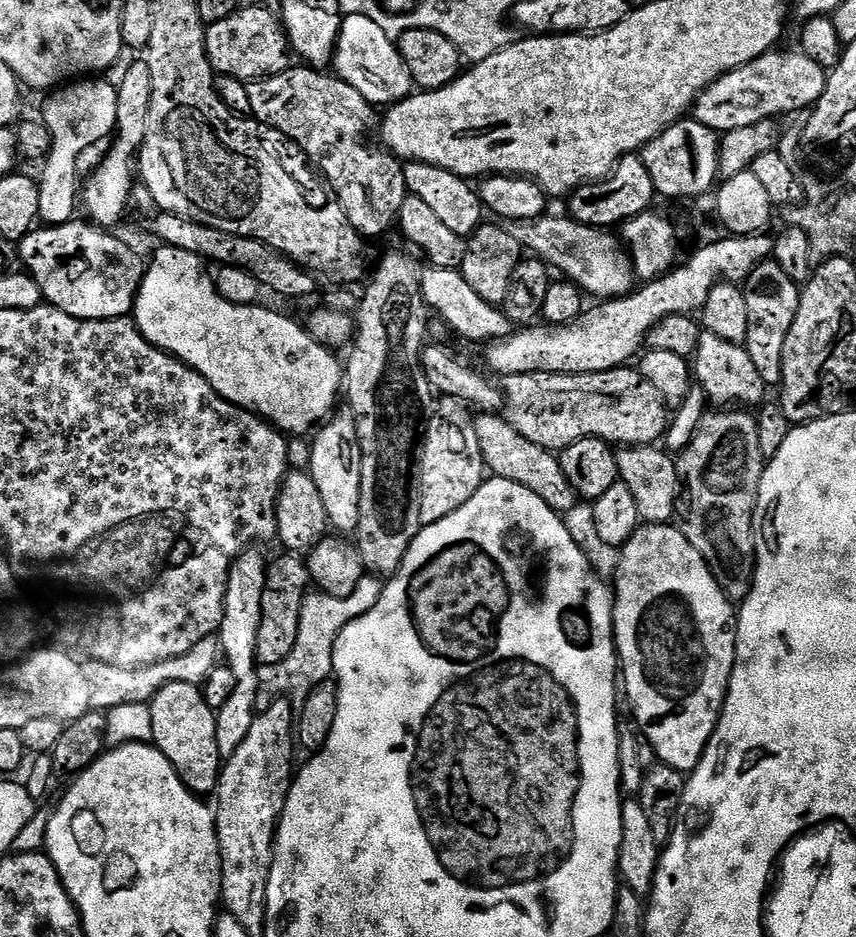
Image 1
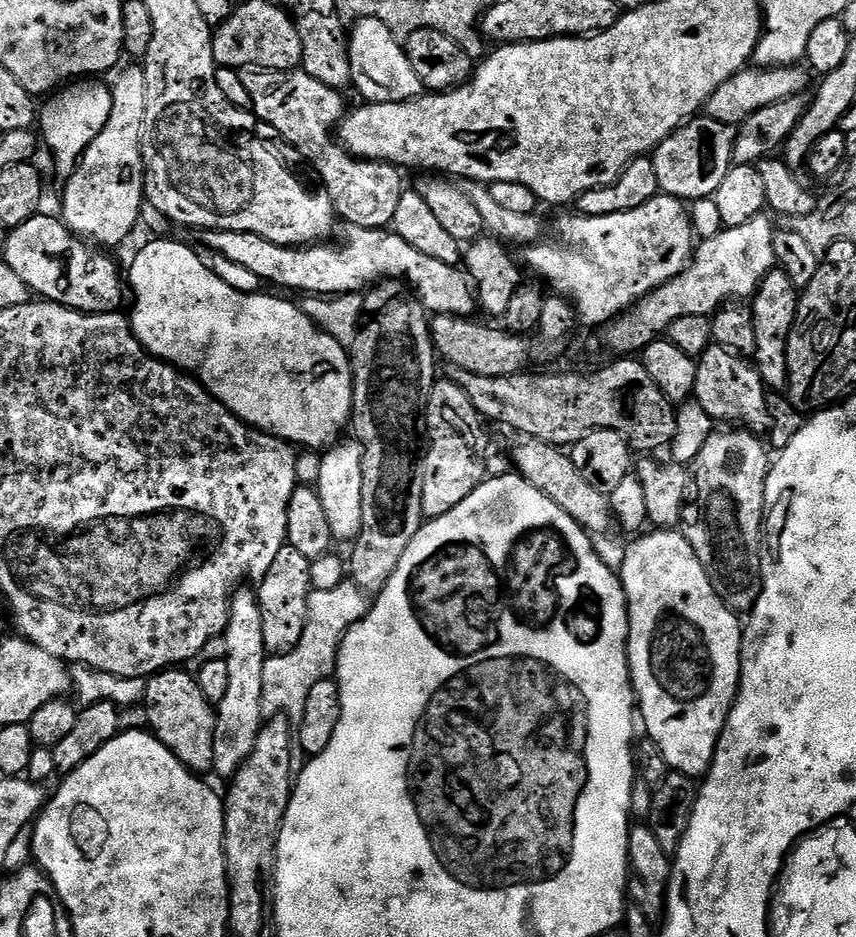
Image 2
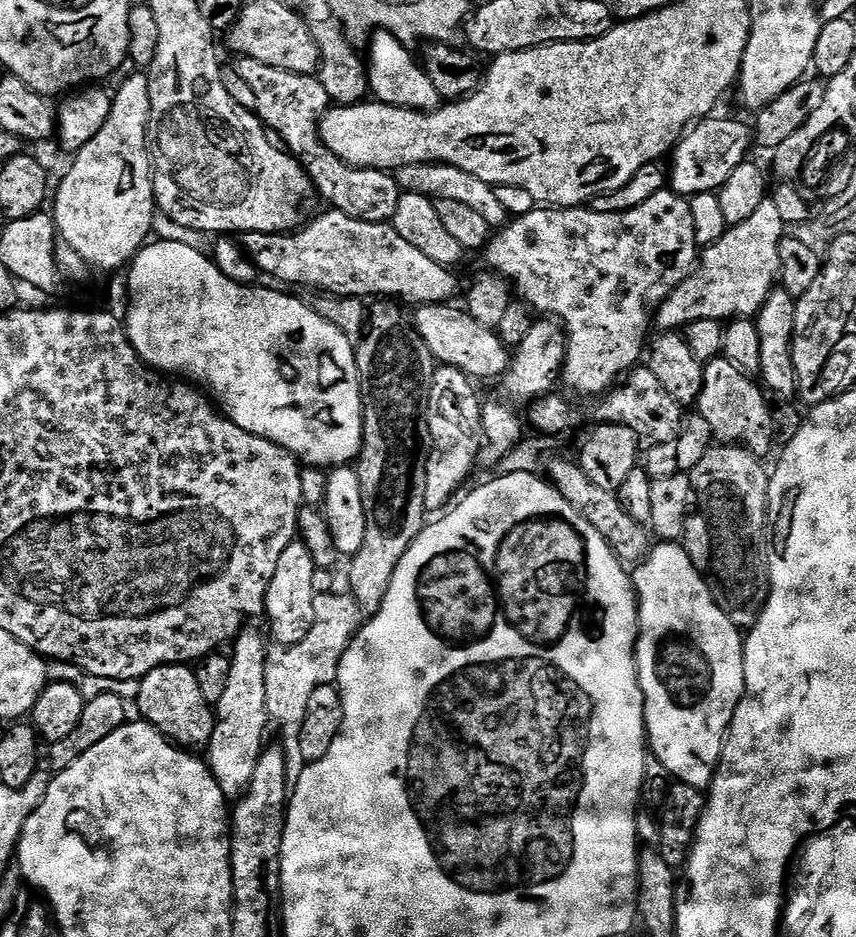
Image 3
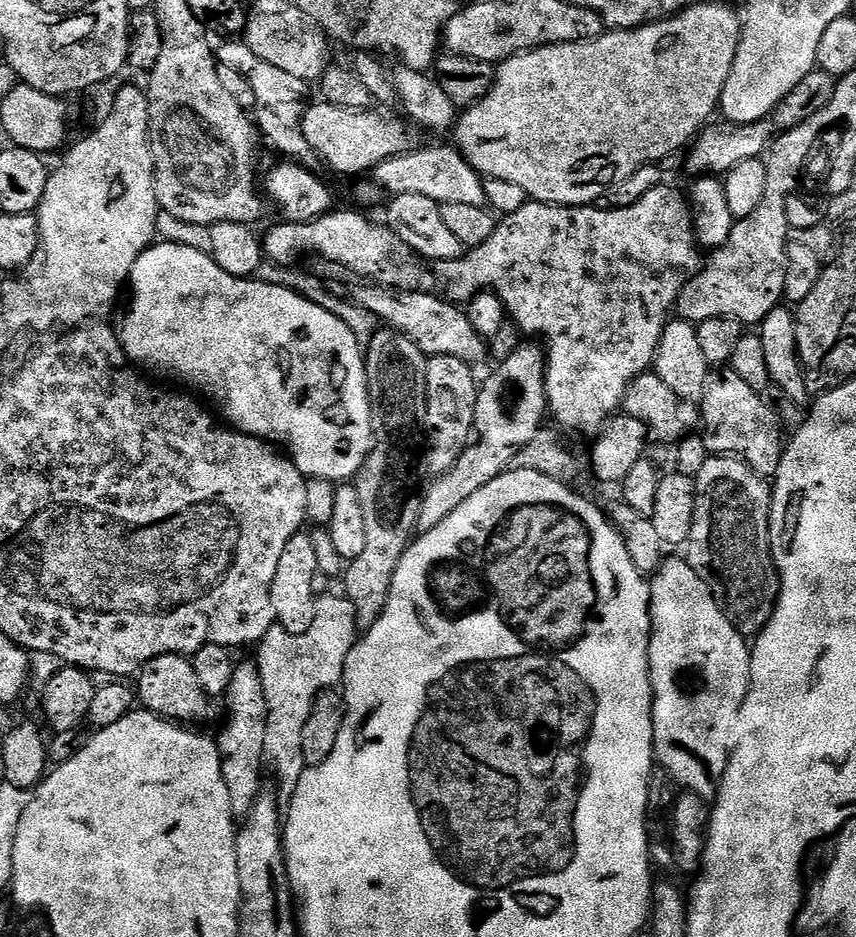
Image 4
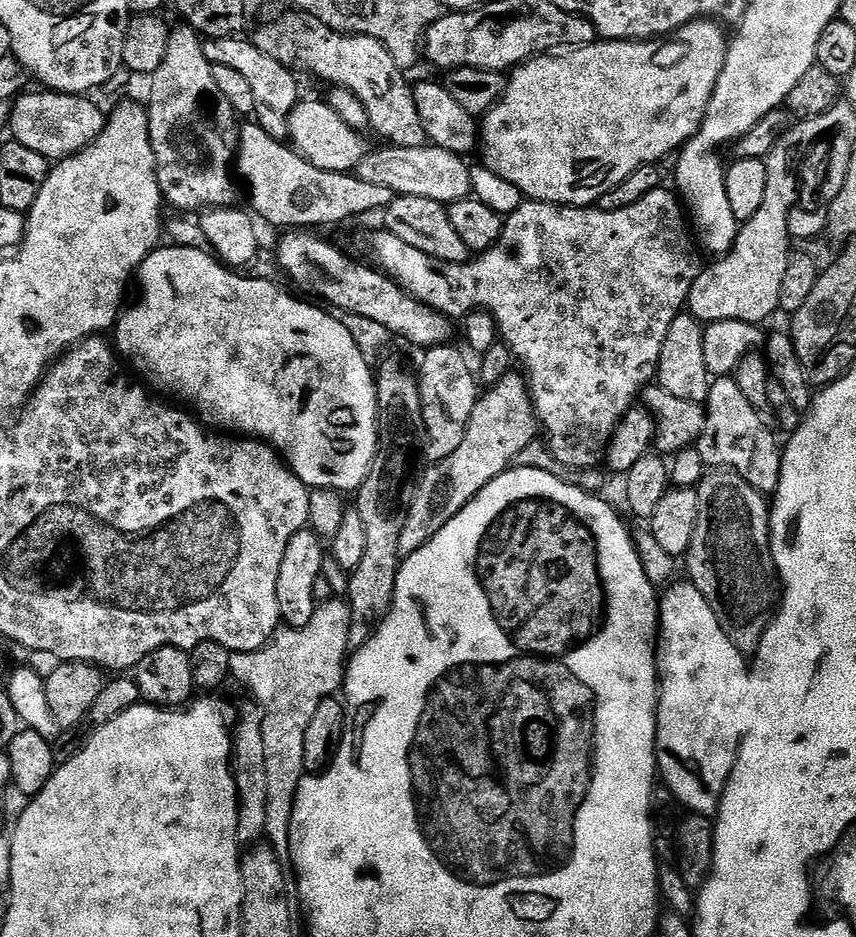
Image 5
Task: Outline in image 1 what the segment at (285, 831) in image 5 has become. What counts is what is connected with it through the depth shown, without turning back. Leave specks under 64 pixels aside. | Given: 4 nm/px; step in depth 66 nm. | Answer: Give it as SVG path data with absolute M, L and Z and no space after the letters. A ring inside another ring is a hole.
M371 574L361 575L349 596L331 596L328 592L309 591L302 602L298 618L298 642L294 642L294 650L290 650L290 654L282 662L259 669L260 693L256 699L257 705L267 706L277 698L303 702L310 690L314 690L314 686L329 679L333 675L334 646L338 642L338 634L342 634L347 624L369 612L378 602L381 591L381 581Z

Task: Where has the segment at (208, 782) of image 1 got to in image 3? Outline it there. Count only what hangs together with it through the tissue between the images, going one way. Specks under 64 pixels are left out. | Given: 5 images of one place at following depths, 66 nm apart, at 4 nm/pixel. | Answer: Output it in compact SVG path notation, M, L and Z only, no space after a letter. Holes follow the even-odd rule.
M163 664L150 674L146 674L139 680L141 689L134 701L134 708L141 712L143 719L155 726L163 736L168 737L173 744L185 750L204 750L207 749L210 738L214 734L216 725L216 714L213 705L206 702L202 689L198 686L198 678L195 671L186 664Z

